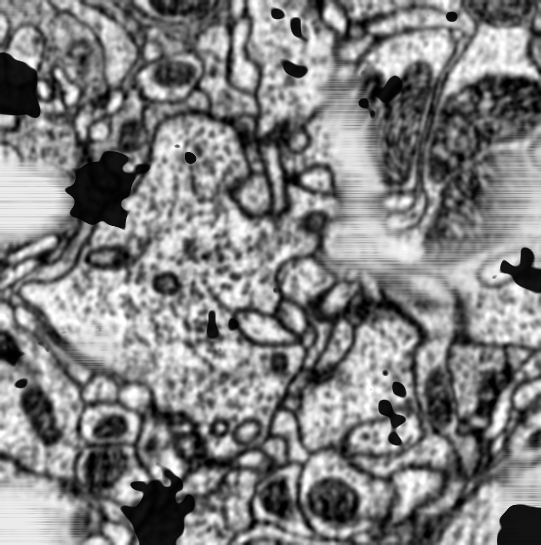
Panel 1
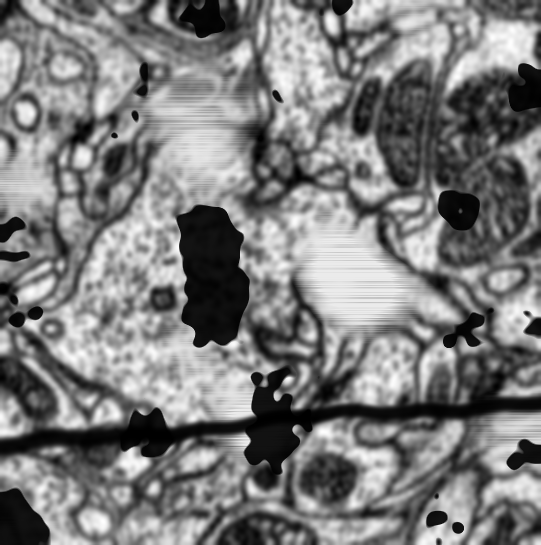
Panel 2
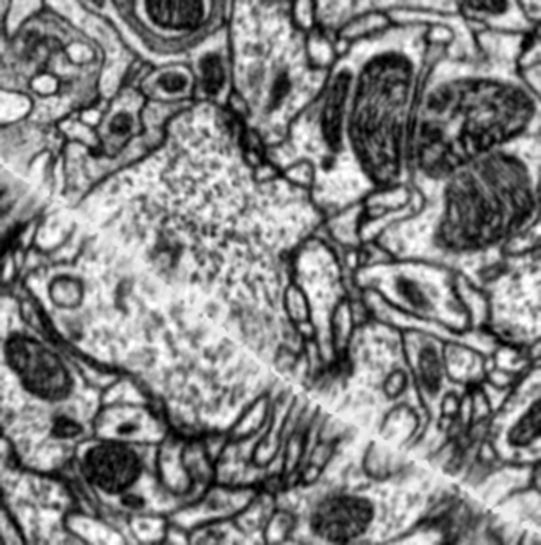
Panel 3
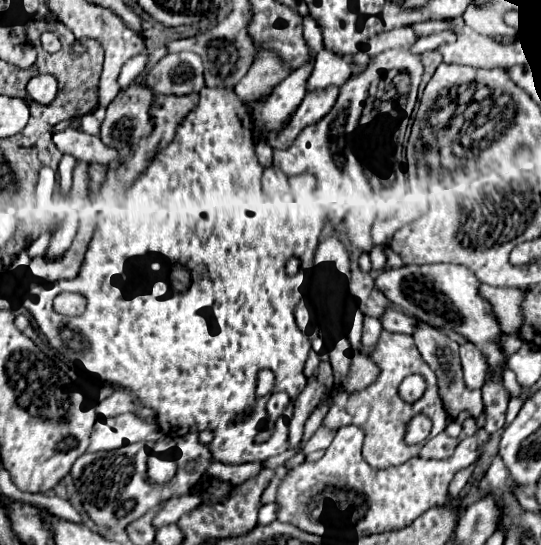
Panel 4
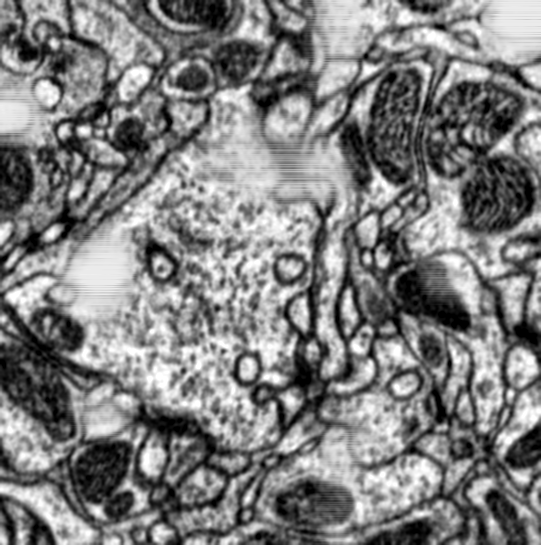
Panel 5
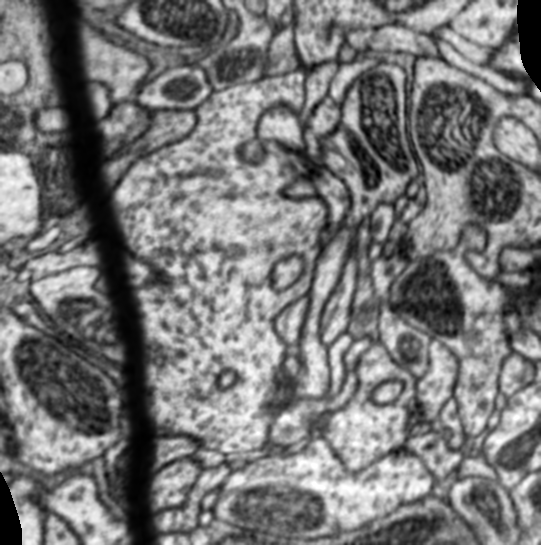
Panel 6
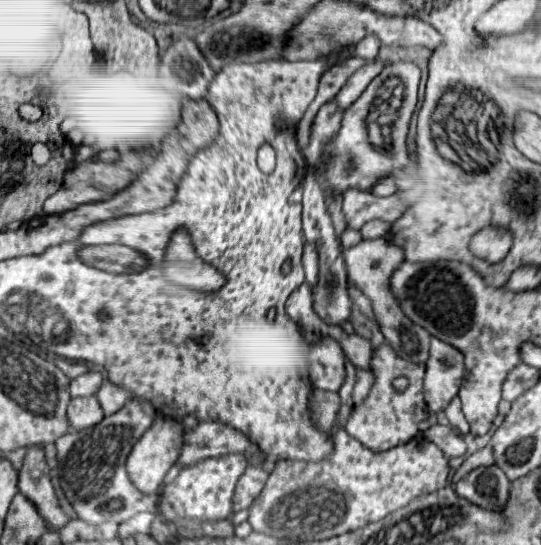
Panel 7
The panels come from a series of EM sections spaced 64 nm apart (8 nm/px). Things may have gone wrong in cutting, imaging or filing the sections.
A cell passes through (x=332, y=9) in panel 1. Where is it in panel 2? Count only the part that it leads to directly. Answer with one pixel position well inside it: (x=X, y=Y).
(x=332, y=24)

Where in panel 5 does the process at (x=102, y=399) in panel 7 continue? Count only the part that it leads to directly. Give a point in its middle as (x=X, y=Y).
(x=129, y=405)

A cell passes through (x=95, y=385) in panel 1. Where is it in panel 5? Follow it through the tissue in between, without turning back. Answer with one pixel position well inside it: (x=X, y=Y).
(x=103, y=393)

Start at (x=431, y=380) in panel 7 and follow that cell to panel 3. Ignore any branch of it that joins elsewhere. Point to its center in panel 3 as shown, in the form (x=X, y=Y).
(x=465, y=365)

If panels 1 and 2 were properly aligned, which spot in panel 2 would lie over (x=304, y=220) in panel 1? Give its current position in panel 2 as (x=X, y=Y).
(x=322, y=217)

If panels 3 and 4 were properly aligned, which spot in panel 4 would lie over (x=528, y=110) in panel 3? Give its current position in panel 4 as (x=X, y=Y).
(x=522, y=112)

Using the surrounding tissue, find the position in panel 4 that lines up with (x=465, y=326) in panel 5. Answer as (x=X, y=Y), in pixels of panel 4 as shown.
(x=473, y=329)

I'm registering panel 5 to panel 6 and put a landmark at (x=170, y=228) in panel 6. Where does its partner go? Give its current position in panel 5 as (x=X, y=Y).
(x=199, y=224)

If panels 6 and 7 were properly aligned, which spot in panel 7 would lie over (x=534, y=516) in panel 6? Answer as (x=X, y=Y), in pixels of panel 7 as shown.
(x=537, y=508)

